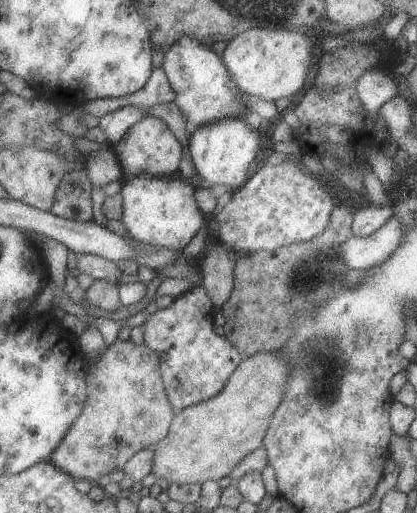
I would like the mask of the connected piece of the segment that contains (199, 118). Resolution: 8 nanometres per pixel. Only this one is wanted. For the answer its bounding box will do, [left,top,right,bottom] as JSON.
[163,36,263,135]

